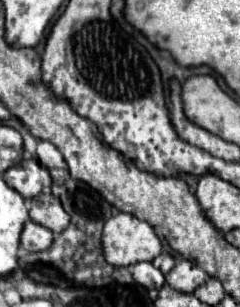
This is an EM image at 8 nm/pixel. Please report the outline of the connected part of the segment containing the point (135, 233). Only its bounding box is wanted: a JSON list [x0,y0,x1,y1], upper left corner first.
[104,213,162,267]

